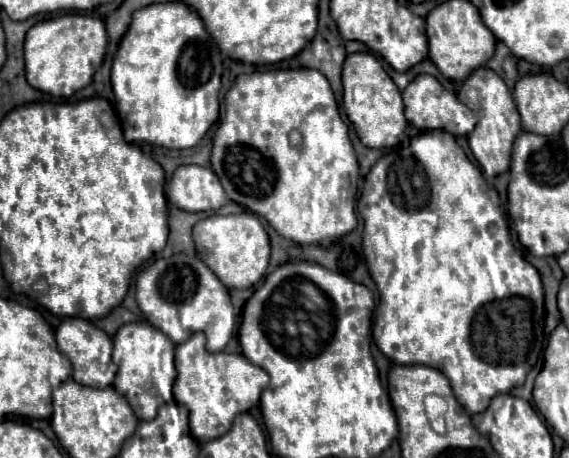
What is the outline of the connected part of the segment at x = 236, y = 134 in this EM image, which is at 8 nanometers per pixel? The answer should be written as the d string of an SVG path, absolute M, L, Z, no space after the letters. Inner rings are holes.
M267 69L239 75L225 93L225 121L213 135L211 169L221 179L227 197L265 217L275 231L297 243L331 245L357 227L355 195L359 165L351 147L347 125L341 121L333 91L323 73L315 69ZM297 129L301 143L291 145L289 133Z

